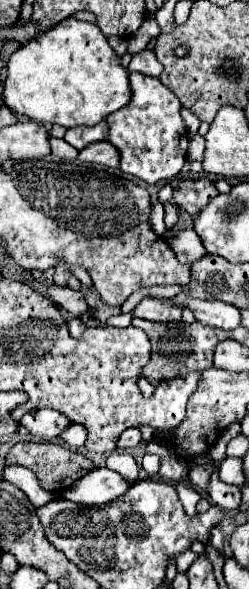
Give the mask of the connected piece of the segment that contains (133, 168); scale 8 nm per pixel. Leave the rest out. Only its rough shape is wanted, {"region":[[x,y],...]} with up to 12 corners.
{"region":[[131,72],[131,102],[107,118],[119,168],[171,180],[189,148],[181,102]]}

